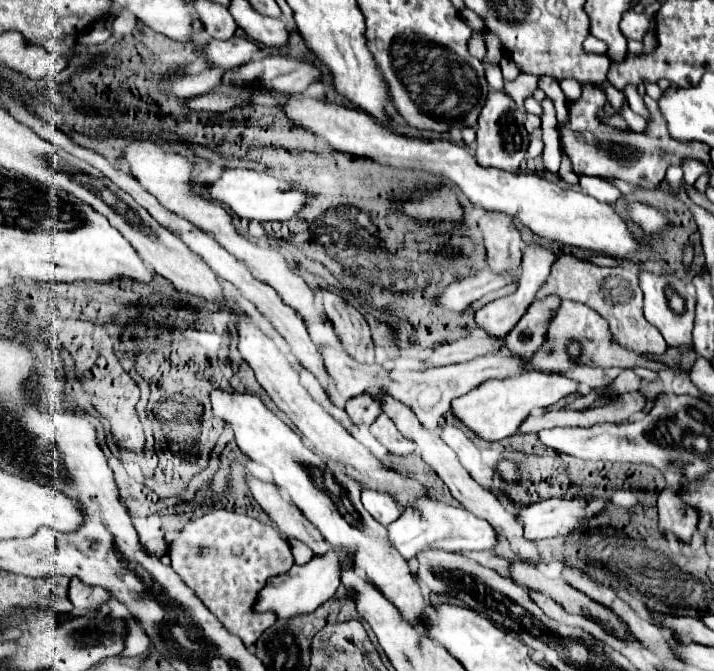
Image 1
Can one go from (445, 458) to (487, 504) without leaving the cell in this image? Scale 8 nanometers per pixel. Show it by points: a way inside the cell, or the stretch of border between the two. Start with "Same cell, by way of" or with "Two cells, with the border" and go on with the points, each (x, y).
Same cell, by way of (462, 485)

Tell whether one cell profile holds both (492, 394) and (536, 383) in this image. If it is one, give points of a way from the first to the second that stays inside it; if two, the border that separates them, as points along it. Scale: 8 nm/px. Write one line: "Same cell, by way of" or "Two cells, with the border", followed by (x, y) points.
Same cell, by way of (514, 390)

